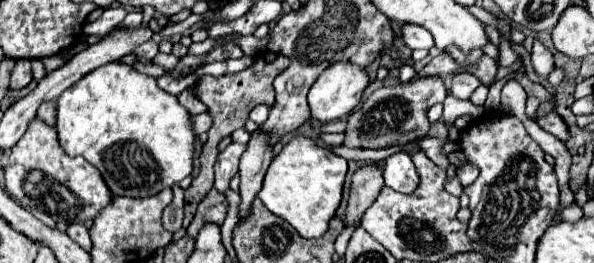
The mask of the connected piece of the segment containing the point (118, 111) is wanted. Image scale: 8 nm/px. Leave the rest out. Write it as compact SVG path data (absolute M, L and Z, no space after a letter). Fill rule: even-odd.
M111 61L103 67L93 69L57 99L57 133L59 145L69 157L81 155L87 159L105 179L113 195L125 197L147 197L159 193L173 183L179 183L193 171L193 129L189 113L179 105L177 97L159 89L157 79L139 73L131 65Z

